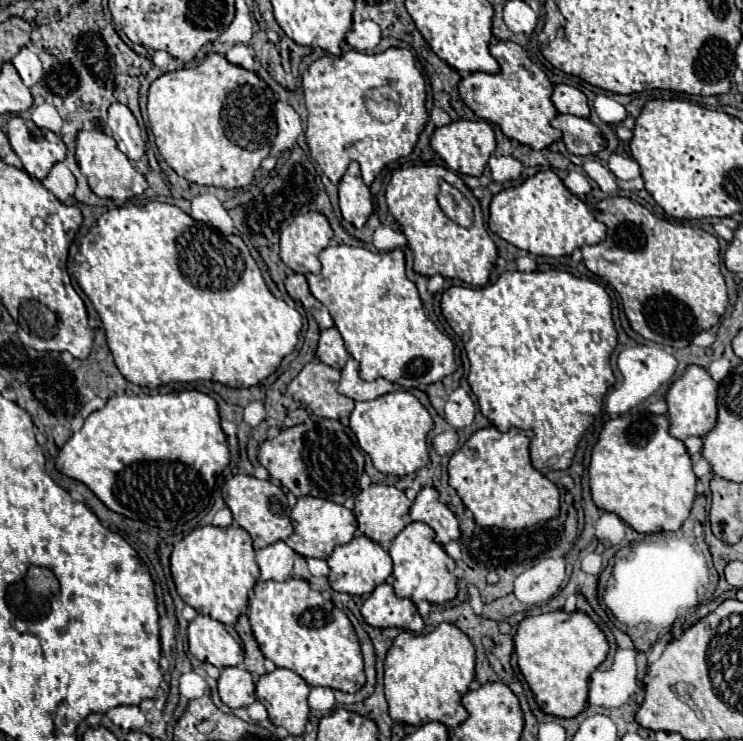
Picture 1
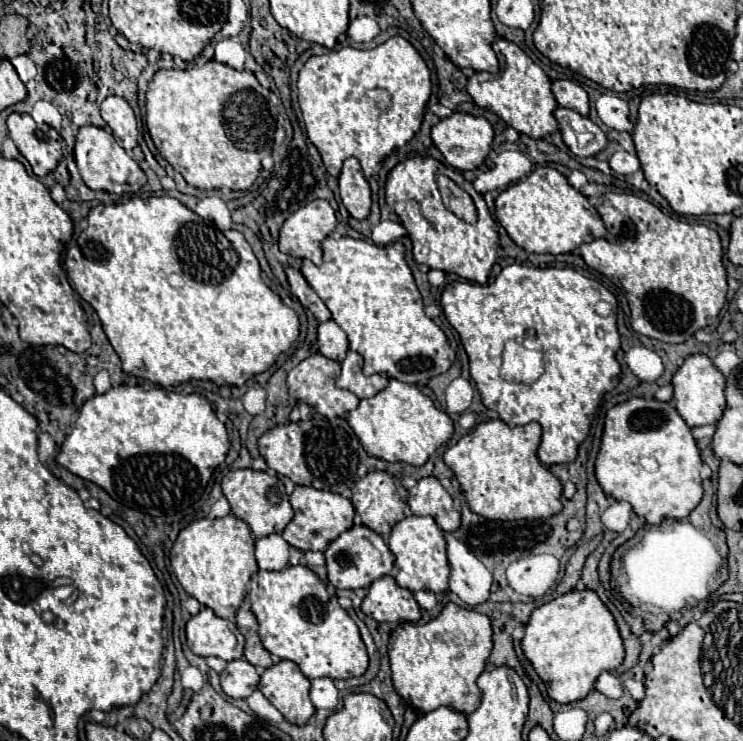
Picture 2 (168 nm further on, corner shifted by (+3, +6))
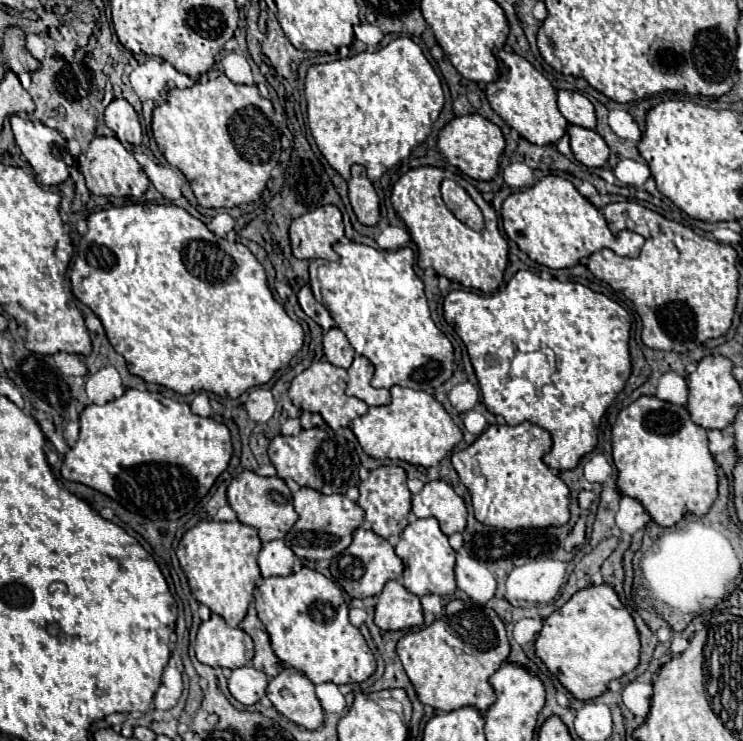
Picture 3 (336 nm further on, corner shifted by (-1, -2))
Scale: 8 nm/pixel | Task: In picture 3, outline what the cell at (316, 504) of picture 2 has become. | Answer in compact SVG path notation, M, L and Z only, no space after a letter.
M302 487L294 495L294 509L298 513L296 525L286 535L286 545L304 559L332 559L340 555L352 541L352 531L358 529L364 521L364 511L358 503L350 501L346 495L322 495L314 489Z

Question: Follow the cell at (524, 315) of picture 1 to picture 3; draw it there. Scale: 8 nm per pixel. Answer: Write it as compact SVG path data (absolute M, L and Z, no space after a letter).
M518 271L506 287L492 295L450 291L443 309L445 320L468 349L486 409L504 417L508 425L528 421L546 429L552 435L552 449L544 455L544 463L558 471L574 469L578 461L596 447L600 419L630 377L628 311L584 285L562 283L555 277L544 279L530 271Z

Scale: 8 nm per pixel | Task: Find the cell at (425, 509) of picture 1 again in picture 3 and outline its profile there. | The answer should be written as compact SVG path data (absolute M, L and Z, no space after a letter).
M446 481L426 483L424 489L412 497L412 513L422 519L434 517L448 537L466 529L466 505Z

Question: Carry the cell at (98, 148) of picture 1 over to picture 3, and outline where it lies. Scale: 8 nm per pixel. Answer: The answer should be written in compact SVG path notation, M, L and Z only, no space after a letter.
M116 137L92 139L88 153L86 153L86 165L84 165L82 173L86 177L86 187L95 196L142 197L150 185L140 163L134 159L132 153L128 153L124 149L124 145Z

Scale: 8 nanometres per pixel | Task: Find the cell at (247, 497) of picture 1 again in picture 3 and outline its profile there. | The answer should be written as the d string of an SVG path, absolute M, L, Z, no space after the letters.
M242 471L228 485L228 503L236 511L240 523L258 529L258 537L262 543L284 539L292 525L298 521L292 505L292 493L280 477L260 477L254 471Z

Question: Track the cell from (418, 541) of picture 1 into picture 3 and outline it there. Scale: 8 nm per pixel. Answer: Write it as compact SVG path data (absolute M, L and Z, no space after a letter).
M416 519L410 523L396 545L396 555L404 563L404 587L422 597L422 595L440 595L440 597L450 597L456 591L456 581L454 581L454 549L448 543L448 537L440 531L436 519Z

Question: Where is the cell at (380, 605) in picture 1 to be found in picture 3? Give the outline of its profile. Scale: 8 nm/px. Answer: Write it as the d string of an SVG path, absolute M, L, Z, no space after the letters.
M388 581L374 609L374 623L384 631L422 627L422 607L414 593L408 593L398 581Z

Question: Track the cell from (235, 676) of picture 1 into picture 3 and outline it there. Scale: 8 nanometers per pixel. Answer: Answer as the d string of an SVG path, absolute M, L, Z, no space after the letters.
M244 665L232 671L232 677L228 679L228 689L236 701L242 705L254 705L266 695L268 679L262 671Z

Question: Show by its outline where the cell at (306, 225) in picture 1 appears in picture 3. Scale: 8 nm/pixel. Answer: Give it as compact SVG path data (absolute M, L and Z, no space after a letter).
M336 205L314 209L290 225L290 247L296 259L336 261L332 245L344 237L342 213Z

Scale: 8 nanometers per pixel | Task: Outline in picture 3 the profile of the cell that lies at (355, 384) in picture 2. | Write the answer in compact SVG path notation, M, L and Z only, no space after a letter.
M356 355L354 363L348 367L346 393L362 399L368 405L388 405L390 403L390 391L388 389L374 389L370 385L372 373L374 373L374 365L366 357Z

